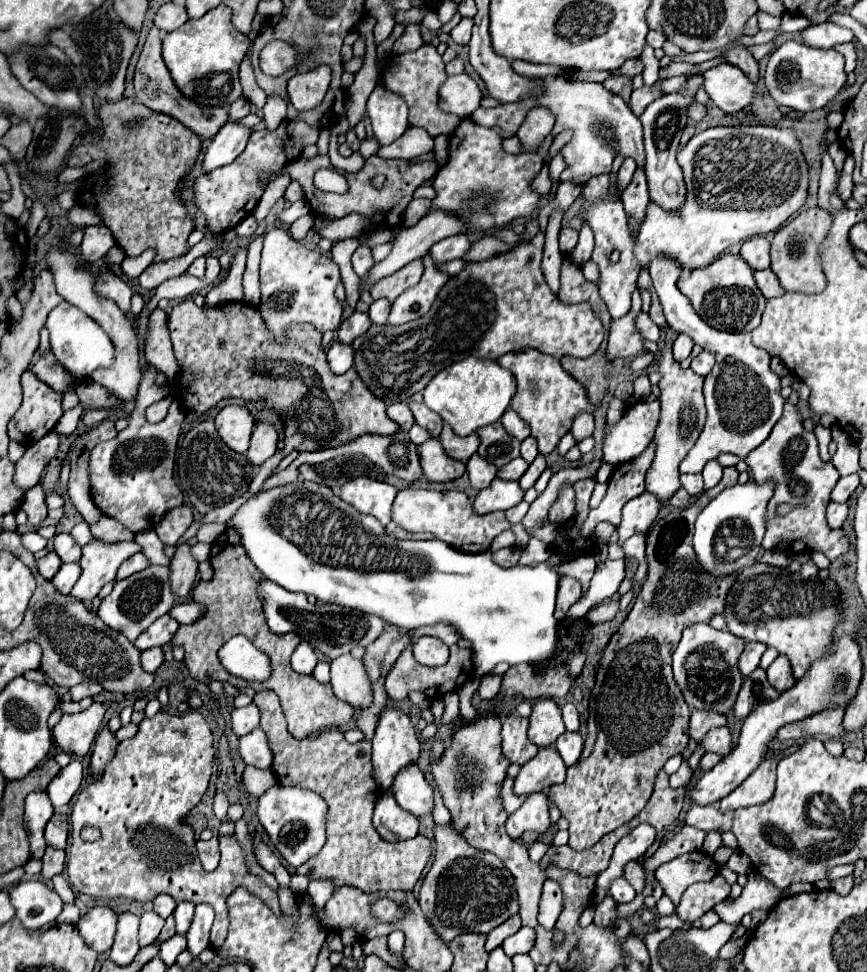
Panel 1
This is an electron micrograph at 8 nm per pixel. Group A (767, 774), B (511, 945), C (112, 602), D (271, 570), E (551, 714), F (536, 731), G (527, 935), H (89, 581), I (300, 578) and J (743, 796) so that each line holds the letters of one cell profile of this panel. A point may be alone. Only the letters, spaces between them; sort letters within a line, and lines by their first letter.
A J
B G
C
D I
E F
H

